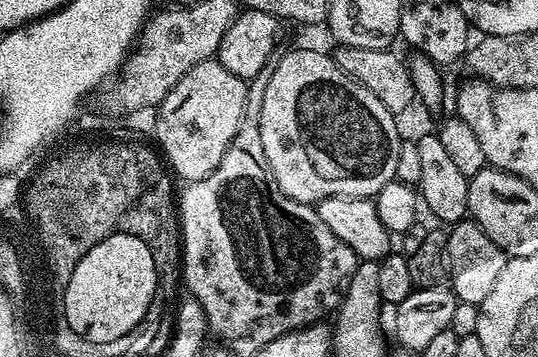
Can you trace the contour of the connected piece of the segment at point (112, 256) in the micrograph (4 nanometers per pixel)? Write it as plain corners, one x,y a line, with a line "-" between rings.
111,234
101,240
85,256
81,256
79,270
71,278
71,290
67,290
67,314
71,314
71,326
87,338
109,340
115,334
129,332
140,325
143,317
152,309
159,273
153,264
153,252
143,238
135,234

